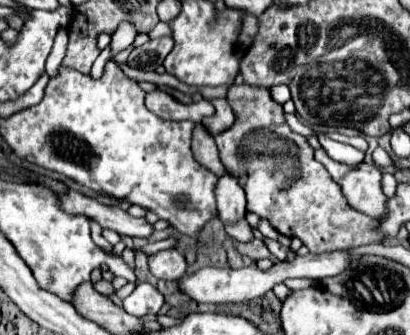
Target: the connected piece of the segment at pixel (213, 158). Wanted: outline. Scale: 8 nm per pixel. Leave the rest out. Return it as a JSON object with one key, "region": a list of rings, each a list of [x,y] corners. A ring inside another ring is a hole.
{"region":[[[200,123],[194,127],[192,153],[194,153],[194,159],[202,167],[206,167],[208,171],[212,171],[216,177],[224,175],[224,165],[220,163],[220,155],[218,155],[218,147],[214,143],[214,137]]]}

